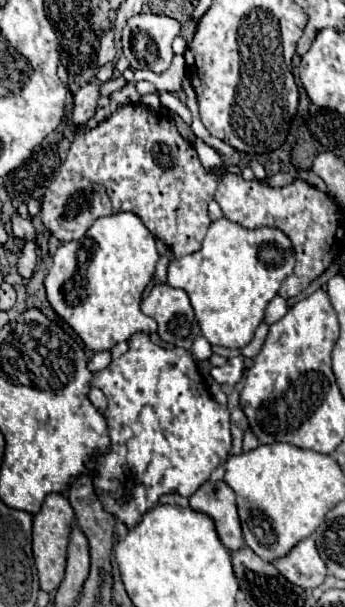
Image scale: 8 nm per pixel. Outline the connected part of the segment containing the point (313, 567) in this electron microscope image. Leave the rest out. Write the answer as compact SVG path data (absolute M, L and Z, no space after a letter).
M311 538L301 540L285 558L275 562L275 568L295 586L317 588L325 582L325 562L321 560Z

